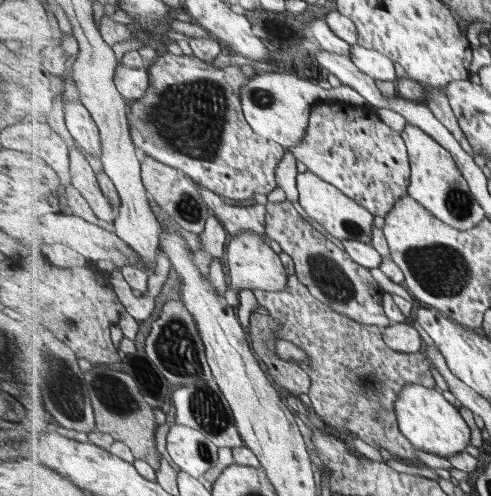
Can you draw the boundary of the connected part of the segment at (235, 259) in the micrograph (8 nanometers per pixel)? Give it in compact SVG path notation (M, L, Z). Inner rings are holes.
M244 230L239 234L229 235L229 241L226 245L226 256L228 259L228 268L230 276L230 287L235 291L240 290L267 290L269 292L277 292L288 288L291 279L286 266L283 264L280 254L273 252L269 242L265 241L260 234L252 230Z

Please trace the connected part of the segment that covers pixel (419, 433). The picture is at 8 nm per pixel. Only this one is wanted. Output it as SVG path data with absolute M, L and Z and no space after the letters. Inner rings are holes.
M407 385L397 399L396 413L404 436L419 451L447 458L463 453L471 445L472 430L460 409L447 402L445 396L433 388Z

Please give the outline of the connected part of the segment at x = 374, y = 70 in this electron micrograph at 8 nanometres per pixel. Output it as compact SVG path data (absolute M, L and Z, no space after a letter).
M359 44L352 45L352 51L348 58L353 59L353 62L369 76L376 80L396 82L397 68L388 56L377 50L371 50Z

